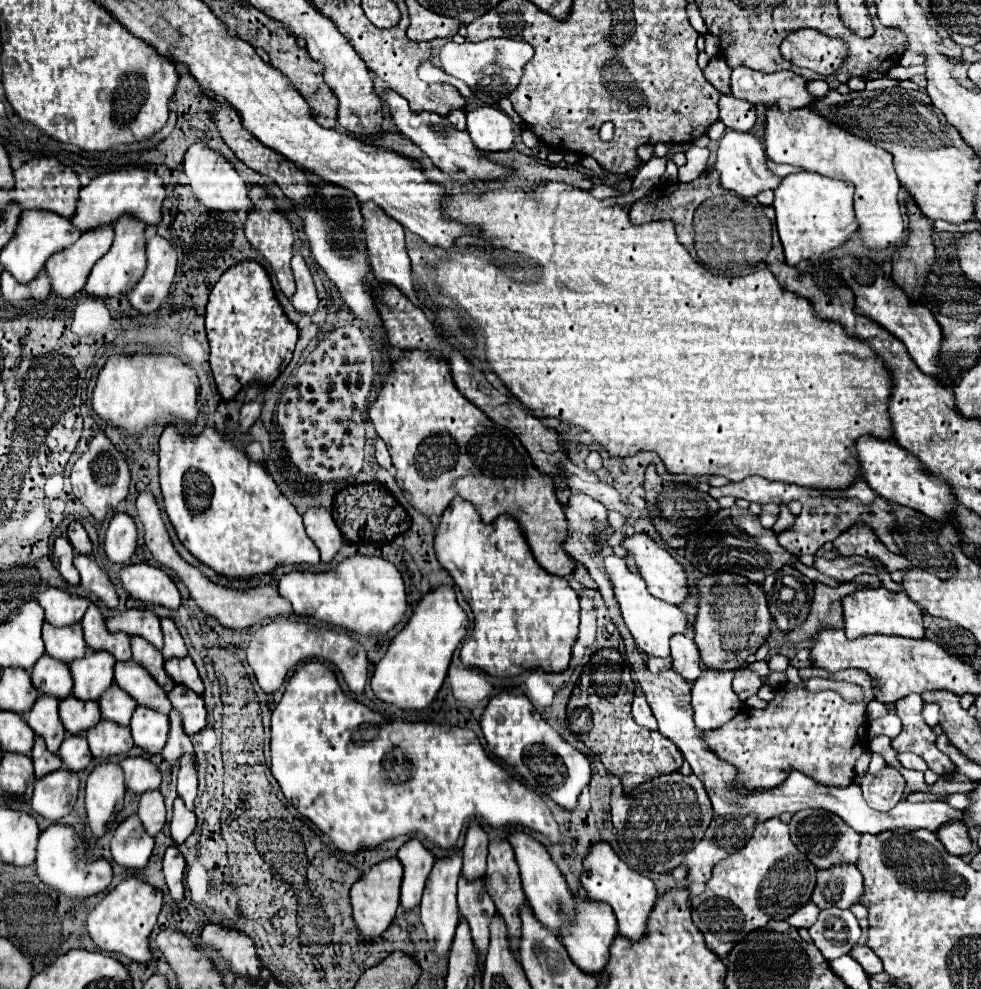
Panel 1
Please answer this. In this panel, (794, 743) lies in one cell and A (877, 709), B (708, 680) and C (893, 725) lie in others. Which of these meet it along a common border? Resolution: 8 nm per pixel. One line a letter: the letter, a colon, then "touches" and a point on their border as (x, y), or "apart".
A: touches (866, 710)
B: touches (725, 723)
C: touches (867, 729)

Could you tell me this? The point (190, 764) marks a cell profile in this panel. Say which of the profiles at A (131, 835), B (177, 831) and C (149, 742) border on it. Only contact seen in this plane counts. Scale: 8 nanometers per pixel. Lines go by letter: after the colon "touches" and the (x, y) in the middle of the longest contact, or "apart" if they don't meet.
A: apart
B: touches (184, 803)
C: apart

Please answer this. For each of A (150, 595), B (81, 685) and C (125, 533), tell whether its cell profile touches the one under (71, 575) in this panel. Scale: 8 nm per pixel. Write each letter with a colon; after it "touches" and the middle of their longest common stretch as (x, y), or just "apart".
A: apart
B: apart
C: apart

